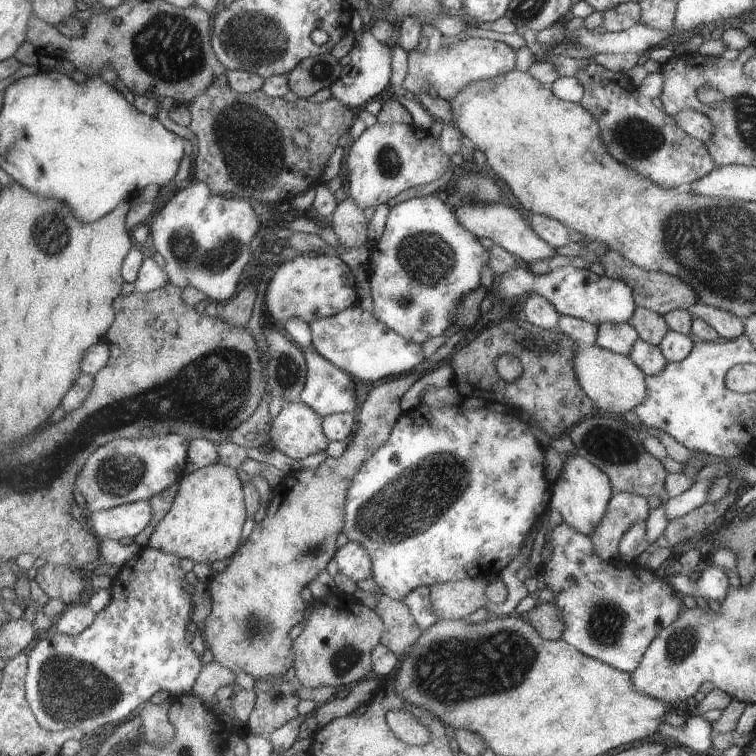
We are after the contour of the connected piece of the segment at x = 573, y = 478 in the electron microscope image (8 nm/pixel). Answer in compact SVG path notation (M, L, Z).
M568 454L562 472L554 483L551 508L562 515L563 521L575 531L590 536L605 517L608 504L613 498L613 485L609 475L578 454Z

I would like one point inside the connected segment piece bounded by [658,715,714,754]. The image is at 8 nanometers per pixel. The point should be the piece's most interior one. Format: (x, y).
(697, 733)

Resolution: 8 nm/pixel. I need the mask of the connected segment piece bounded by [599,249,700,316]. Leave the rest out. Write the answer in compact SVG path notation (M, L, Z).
M609 250L599 262L605 268L606 277L620 279L633 287L633 298L638 307L653 310L664 316L676 309L688 309L689 306L700 301L697 291L690 287L685 280L671 274L649 271L645 267L639 267L617 250Z

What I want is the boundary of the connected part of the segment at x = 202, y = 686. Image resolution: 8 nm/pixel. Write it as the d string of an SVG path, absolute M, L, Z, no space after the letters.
M213 660L201 670L191 693L197 695L203 703L213 708L217 703L220 703L216 698L216 692L222 686L236 687L236 674Z

